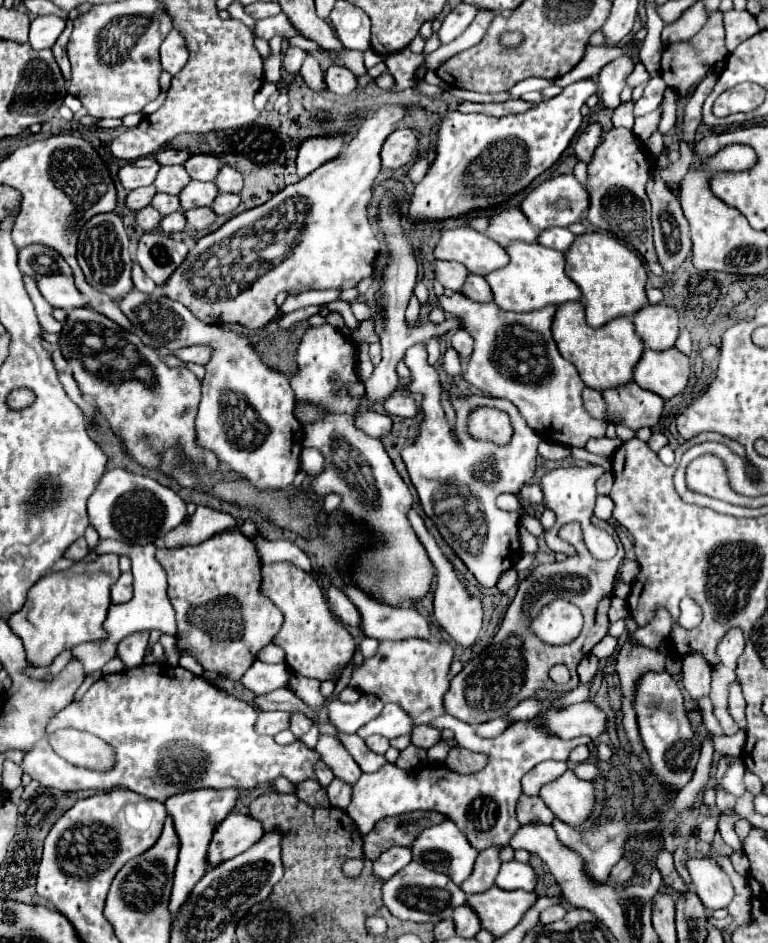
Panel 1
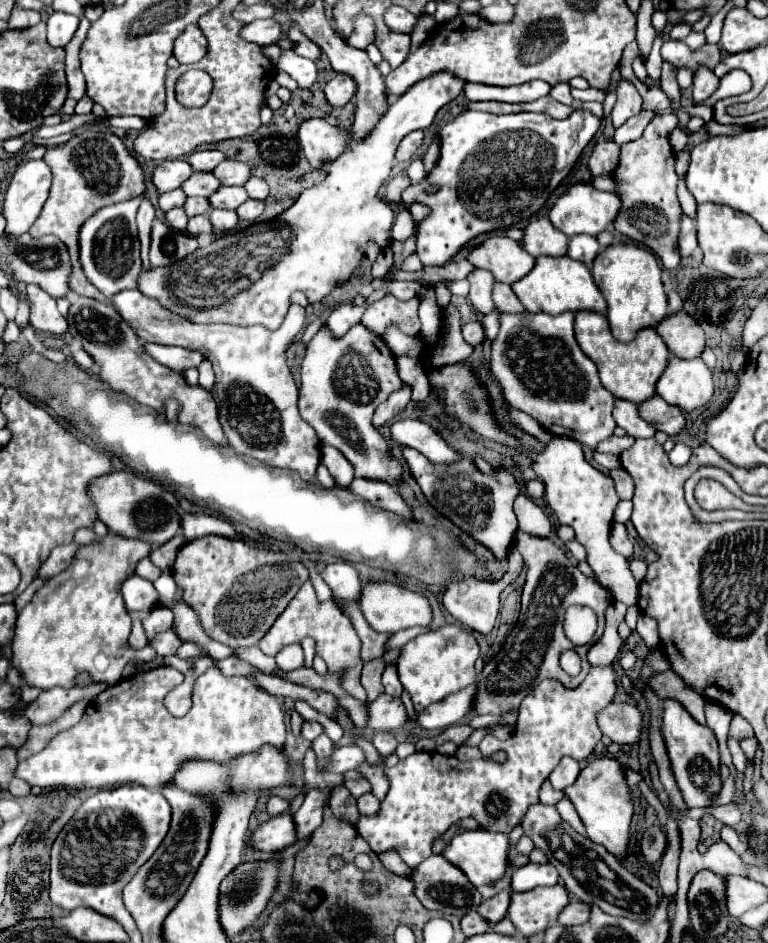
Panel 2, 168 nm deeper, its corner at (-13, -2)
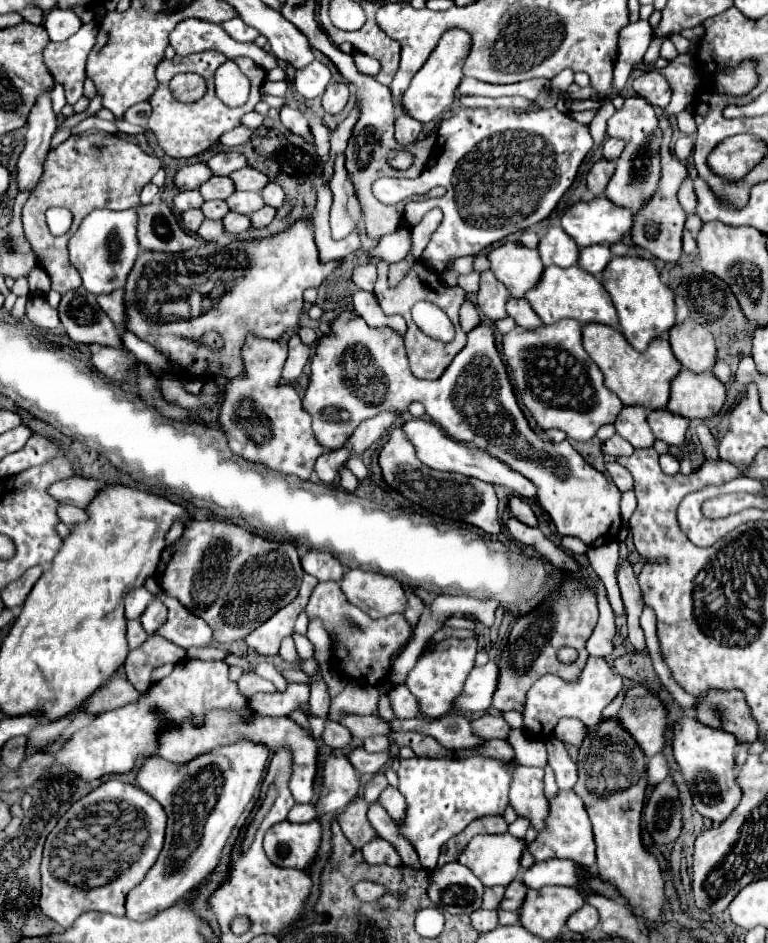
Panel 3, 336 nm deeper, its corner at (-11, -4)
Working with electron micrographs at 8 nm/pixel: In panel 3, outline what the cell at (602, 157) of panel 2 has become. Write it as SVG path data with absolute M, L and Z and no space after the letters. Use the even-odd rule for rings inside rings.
M599 159L597 163L593 163L591 171L587 173L587 189L595 195L595 197L603 197L605 187L611 179L615 171L615 161L607 161L607 159Z

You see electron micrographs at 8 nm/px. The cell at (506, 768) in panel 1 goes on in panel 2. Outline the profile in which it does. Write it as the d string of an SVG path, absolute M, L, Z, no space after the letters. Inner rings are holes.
M591 667L585 681L577 689L567 689L555 679L543 679L521 702L513 737L507 741L485 737L483 745L489 745L489 749L487 751L483 749L481 759L459 761L457 757L415 751L407 759L399 761L395 767L385 769L391 789L387 797L381 801L381 809L375 817L361 815L357 831L367 841L372 851L376 853L376 850L395 849L409 867L415 867L423 859L427 859L433 853L431 851L433 841L441 837L451 825L459 823L461 819L475 817L479 825L487 831L509 833L517 823L521 823L521 817L527 811L527 805L531 805L531 801L539 801L539 787L547 779L551 769L559 763L559 757L569 755L581 761L593 753L595 743L601 739L601 731L597 727L597 711L613 703L613 697L617 691L615 681L617 681L617 675L613 667ZM497 751L505 751L507 759L503 763L493 761L493 755Z

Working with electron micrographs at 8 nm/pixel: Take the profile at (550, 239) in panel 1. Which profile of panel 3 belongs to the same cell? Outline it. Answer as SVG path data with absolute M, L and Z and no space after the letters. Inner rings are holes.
M581 247L579 251L579 265L593 275L599 275L609 263L609 259L609 247Z

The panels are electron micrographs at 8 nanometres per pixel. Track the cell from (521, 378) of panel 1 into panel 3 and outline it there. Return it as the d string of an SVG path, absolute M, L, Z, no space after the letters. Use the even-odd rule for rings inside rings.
M561 319L561 323L541 325L537 329L515 327L503 335L503 361L513 379L521 405L531 413L541 429L561 429L569 439L591 441L603 425L615 421L623 403L603 385L601 369L589 359L579 341L579 329L581 325L575 319Z

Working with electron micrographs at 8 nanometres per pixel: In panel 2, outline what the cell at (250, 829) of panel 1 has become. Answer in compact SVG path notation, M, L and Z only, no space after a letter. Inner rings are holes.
M289 813L271 817L253 833L255 847L261 851L281 851L297 843L297 827Z

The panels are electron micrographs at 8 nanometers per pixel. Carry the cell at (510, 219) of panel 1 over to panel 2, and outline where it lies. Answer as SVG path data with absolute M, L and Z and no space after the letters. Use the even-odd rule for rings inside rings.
M545 217L529 223L523 237L523 245L533 257L563 257L567 255L567 243L569 237L555 229L555 225L551 225L551 221Z

